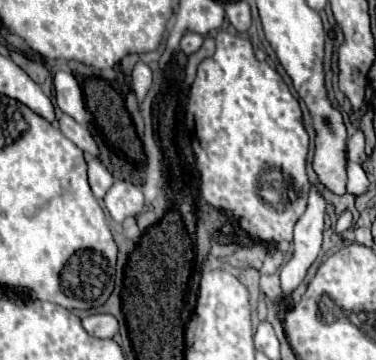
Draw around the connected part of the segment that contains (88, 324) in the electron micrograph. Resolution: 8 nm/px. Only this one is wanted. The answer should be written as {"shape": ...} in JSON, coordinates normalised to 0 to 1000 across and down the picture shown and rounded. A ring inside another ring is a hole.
{"shape":[[[237,875],[221,886],[221,908],[237,931],[263,942],[301,942],[316,919],[311,886],[301,886],[301,875]]]}

